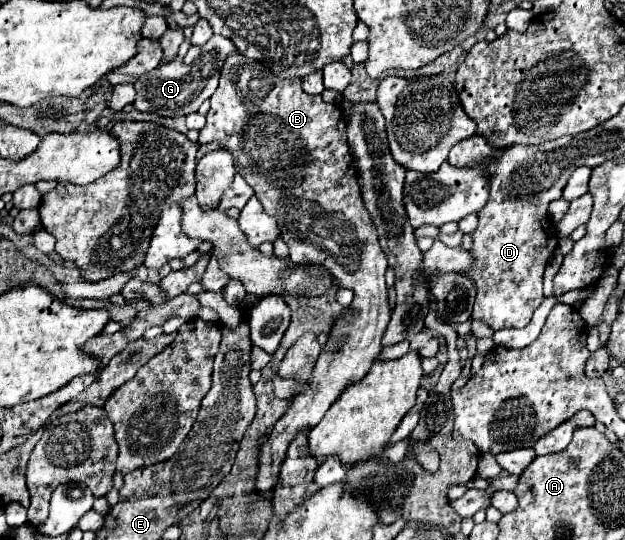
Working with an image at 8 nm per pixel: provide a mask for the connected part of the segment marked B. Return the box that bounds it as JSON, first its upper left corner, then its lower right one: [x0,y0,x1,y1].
[200,52,390,498]

